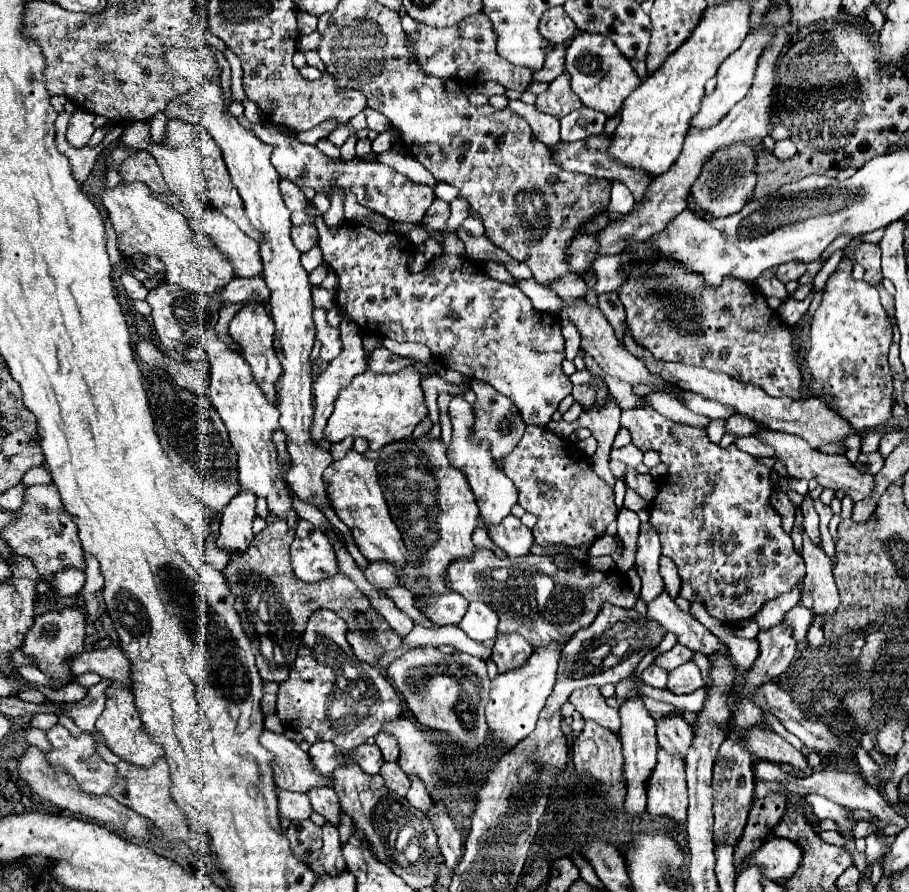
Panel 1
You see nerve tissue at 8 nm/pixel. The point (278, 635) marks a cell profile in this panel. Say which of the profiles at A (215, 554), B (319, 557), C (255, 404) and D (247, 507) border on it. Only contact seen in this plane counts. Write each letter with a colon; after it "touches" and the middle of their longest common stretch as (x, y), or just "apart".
A: touches (227, 563)
B: touches (296, 575)
C: touches (284, 521)
D: touches (246, 550)

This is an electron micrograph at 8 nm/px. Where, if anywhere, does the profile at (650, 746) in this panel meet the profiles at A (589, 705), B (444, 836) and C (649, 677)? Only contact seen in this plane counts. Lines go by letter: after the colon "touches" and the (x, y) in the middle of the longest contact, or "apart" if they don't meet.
A: touches (620, 722)
B: apart
C: apart

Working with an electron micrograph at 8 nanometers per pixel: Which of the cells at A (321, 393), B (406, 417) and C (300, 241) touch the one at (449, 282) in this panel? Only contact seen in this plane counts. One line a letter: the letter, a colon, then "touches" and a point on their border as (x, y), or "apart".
A: touches (354, 323)
B: apart
C: touches (317, 232)

